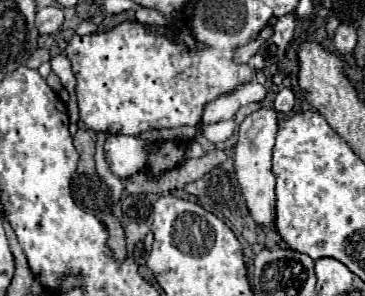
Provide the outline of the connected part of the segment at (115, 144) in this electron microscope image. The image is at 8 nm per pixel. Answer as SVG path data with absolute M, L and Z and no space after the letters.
M118 134L108 136L104 142L104 152L110 170L120 178L128 178L140 172L146 166L150 146L152 146L150 140L136 136L118 136Z

